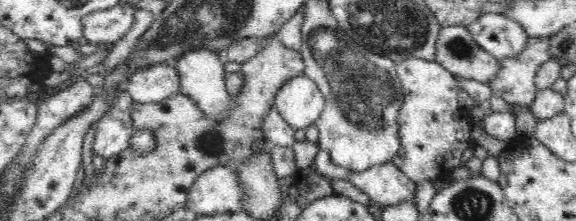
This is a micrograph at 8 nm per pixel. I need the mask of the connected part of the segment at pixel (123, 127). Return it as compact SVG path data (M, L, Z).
M126 90L118 94L116 106L97 122L93 154L106 159L129 148L135 132L132 104L134 100Z

